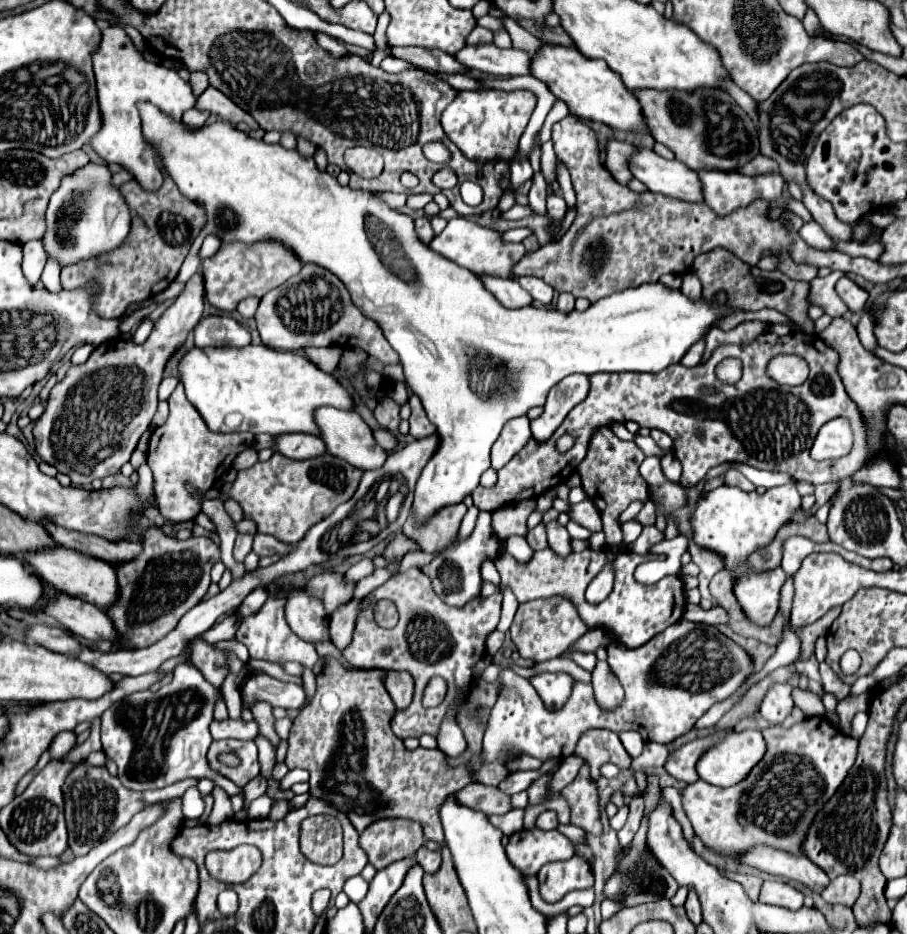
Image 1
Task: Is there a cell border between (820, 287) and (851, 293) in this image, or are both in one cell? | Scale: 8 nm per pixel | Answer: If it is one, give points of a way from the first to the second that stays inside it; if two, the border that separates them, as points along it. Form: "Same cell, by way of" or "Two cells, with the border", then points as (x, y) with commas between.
Two cells, with the border (845, 276), (838, 281), (836, 291), (841, 300), (848, 306), (848, 310)

